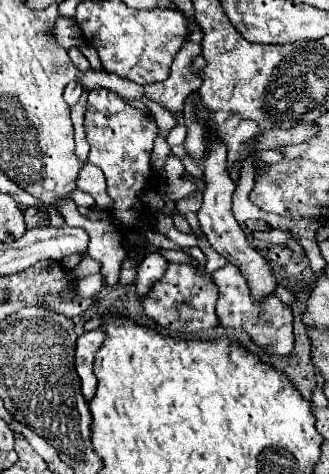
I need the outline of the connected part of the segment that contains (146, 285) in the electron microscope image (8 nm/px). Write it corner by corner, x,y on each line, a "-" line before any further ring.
155,252
147,254
137,268
137,282
135,282
137,294
145,296
147,290
151,290
151,286
157,280
161,280
161,274
165,274
167,266
169,266
169,262
161,254
155,254

